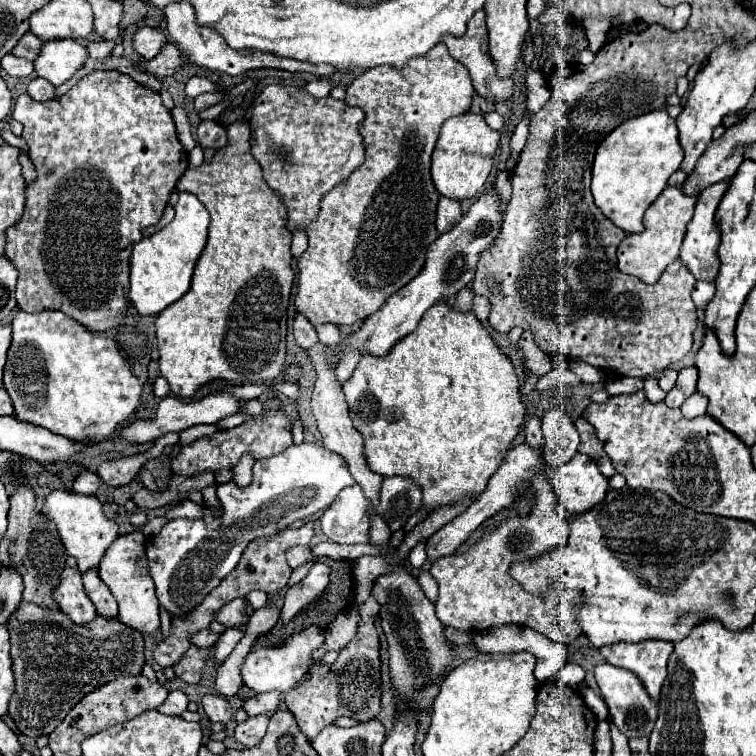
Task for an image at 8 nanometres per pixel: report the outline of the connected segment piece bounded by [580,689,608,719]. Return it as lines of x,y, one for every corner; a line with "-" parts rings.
583,689
580,691
581,695
584,695
586,699
586,705
596,713
598,719
608,719
608,709
606,709
606,703
592,691
592,689

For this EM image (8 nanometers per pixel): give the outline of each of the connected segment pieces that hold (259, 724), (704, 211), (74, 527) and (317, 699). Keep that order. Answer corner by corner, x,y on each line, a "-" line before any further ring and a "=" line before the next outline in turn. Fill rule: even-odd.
256,715
256,717
250,717
244,723
236,725
234,737
244,747
254,747
266,735
266,727
268,727
268,715
=
728,179
726,181
720,181
720,183
714,183
710,187
706,187
700,197
698,197
698,203
696,203
696,211
694,211
694,219
690,221
686,231
686,237
690,237
690,245
688,247
682,247
682,253
680,253
680,259
682,263
690,269
690,273
696,277
696,281
716,281
716,275
718,275
718,245
720,245
720,233
718,233
718,227
716,227
716,209
718,209
718,203
724,195
724,191
728,189
=
54,489
50,495
46,495
42,513
46,515
48,521
52,521
56,525
66,553
76,557
78,569
82,573
86,569
98,567
104,551
118,537
118,525
114,521
106,519
106,515
102,511
102,503
94,495
78,495
78,493
=
368,597
362,605
362,623
356,637
338,651
338,659
332,665
312,661
310,677
288,691
286,707
296,715
300,731
312,739
324,727
332,725
338,717
354,717
358,723
376,719
380,713
380,639
374,627
374,613
380,611
374,597

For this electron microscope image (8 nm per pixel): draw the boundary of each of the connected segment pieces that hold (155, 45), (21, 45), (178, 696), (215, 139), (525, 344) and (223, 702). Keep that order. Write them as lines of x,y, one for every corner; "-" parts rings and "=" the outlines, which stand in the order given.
148,25
136,29
136,33
132,37
134,51
138,51
144,59
152,59
164,43
166,43
166,35
154,27
148,27
=
28,31
28,33
18,41
18,45
12,49
12,55
22,57
22,59
28,59
28,61
34,61
36,55
38,55
38,51
40,51
40,45
42,45
42,41
=
181,691
170,692
166,701
158,707
158,712
164,715
180,716
189,703
188,697
=
202,121
198,125
198,145
202,149
222,149
226,145
226,129
216,121
=
528,331
522,333
520,349
522,349
522,353
524,353
524,365
526,365
526,369
528,369
532,375
542,377
542,375
546,375
546,373
552,369
552,359
550,359
550,355
544,355
542,349
538,349
538,347
534,345
534,337
532,337
=
204,695
202,709
212,723
230,723
232,721
232,705
222,695

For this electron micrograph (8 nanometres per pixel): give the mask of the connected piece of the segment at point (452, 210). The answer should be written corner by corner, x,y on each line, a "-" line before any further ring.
440,197
440,201
438,201
438,217
436,217
436,229
438,229
438,233
450,231
460,219
462,219
460,201

